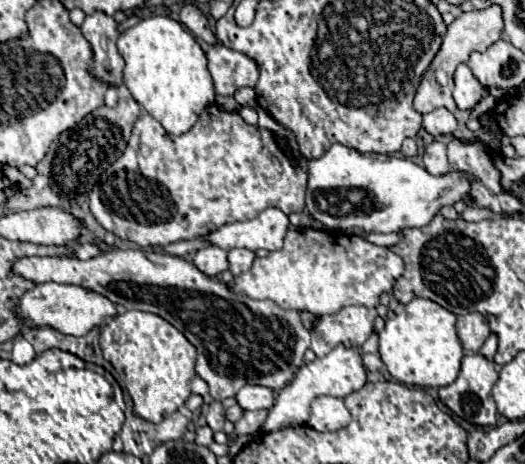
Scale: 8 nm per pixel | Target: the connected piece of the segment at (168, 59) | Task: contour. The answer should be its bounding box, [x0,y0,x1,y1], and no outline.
[118,16,216,134]

